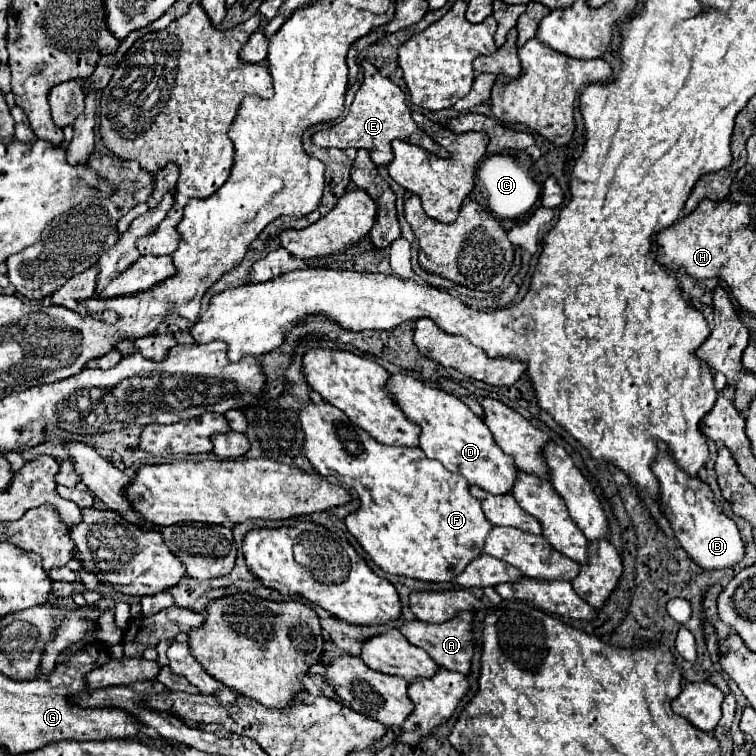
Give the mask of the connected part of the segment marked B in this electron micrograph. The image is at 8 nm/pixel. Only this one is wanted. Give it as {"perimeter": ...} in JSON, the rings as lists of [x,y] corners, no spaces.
{"perimeter":[[[658,446],[658,448],[660,448],[660,454],[652,466],[652,472],[656,474],[660,482],[660,500],[664,502],[666,518],[680,546],[704,570],[732,568],[744,558],[744,542],[740,538],[740,532],[734,520],[730,520],[722,512],[722,506],[716,502],[708,484],[704,484],[700,478],[690,478],[686,472],[682,472],[674,464],[674,460],[668,456],[666,446]]]}

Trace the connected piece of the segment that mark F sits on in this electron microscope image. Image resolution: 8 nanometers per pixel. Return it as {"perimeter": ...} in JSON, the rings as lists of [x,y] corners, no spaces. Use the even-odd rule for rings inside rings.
{"perimeter":[[[320,402],[320,404],[306,404],[300,414],[298,414],[298,420],[300,420],[300,426],[304,430],[304,444],[302,444],[302,452],[304,456],[310,460],[310,464],[314,466],[316,472],[320,472],[322,476],[334,476],[340,484],[352,488],[358,498],[360,498],[360,506],[356,512],[348,514],[346,516],[346,526],[348,526],[348,532],[358,540],[358,544],[366,550],[366,554],[384,570],[384,572],[390,572],[390,574],[400,574],[400,576],[406,576],[406,578],[416,578],[416,580],[424,580],[424,582],[450,582],[456,574],[460,574],[466,564],[474,558],[478,558],[482,554],[482,548],[484,548],[484,540],[486,536],[490,534],[492,530],[492,524],[486,520],[482,508],[480,508],[480,500],[470,496],[468,492],[468,482],[460,476],[460,474],[454,474],[454,472],[448,472],[440,462],[436,460],[430,460],[426,458],[426,454],[422,454],[422,448],[406,448],[406,446],[400,446],[400,448],[392,448],[392,446],[386,446],[386,444],[380,444],[376,438],[372,438],[366,430],[358,428],[356,424],[352,424],[346,414],[342,414],[342,410],[330,406],[328,402]]]}

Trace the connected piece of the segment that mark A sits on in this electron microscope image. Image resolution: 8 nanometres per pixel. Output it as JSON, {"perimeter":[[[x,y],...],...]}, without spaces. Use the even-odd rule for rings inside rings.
{"perimeter":[[[462,612],[458,616],[454,616],[450,622],[442,622],[442,624],[430,624],[430,622],[422,622],[422,620],[412,620],[412,622],[404,622],[402,626],[398,626],[398,630],[406,636],[406,640],[414,646],[420,646],[422,650],[426,650],[434,662],[446,670],[456,670],[462,674],[470,672],[470,658],[472,658],[472,612]]]}

